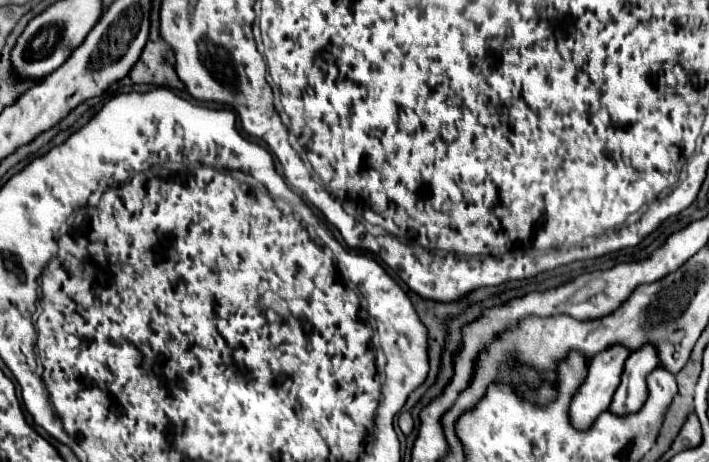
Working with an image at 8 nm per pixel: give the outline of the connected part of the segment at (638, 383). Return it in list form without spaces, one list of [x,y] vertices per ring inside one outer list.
[[[637,349],[637,353],[631,353],[625,361],[623,377],[609,405],[609,413],[617,417],[637,413],[649,395],[647,375],[655,367],[657,367],[657,353],[653,353],[653,349]]]

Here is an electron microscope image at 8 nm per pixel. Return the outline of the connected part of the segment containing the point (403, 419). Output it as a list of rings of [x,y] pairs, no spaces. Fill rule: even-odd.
[[[404,411],[399,414],[398,425],[404,435],[408,436],[414,429],[414,420],[409,411]]]

